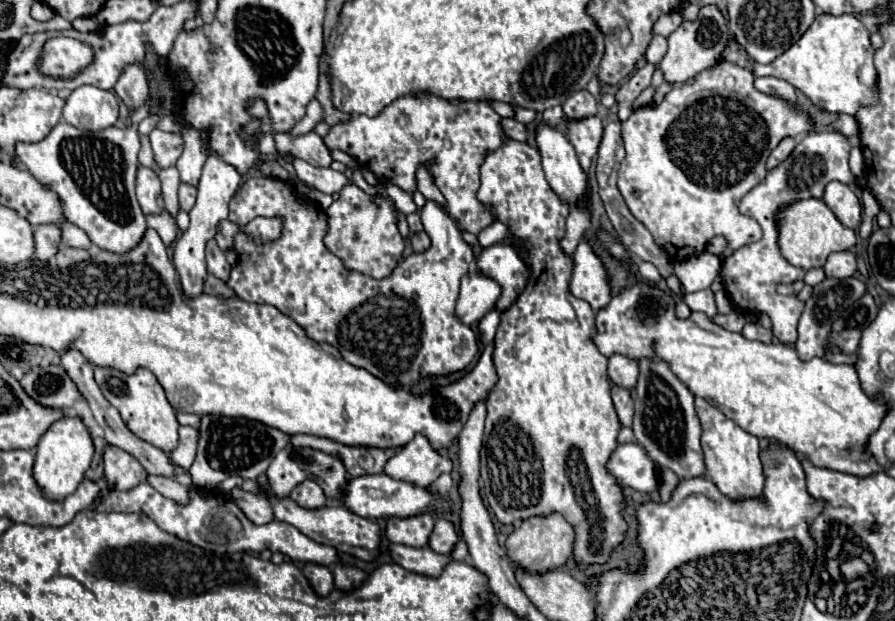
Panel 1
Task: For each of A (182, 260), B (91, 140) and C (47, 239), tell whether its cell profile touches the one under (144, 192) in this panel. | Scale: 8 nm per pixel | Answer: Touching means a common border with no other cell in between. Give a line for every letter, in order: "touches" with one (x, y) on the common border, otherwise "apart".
A: apart
B: touches (135, 192)
C: apart

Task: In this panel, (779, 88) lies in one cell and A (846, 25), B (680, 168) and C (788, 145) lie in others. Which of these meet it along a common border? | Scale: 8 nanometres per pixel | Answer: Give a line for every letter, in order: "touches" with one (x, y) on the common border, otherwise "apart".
A: touches (777, 77)
B: touches (770, 93)
C: apart

